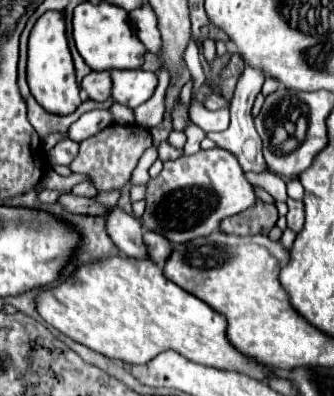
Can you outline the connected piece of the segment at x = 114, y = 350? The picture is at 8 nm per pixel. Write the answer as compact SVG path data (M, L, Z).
M114 255L84 263L58 287L42 289L36 297L36 309L60 333L110 359L142 365L154 355L174 349L194 363L242 371L254 379L264 379L270 373L230 347L222 315L166 279L150 259Z

